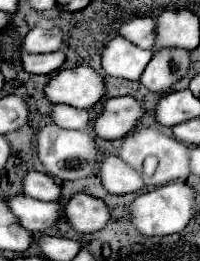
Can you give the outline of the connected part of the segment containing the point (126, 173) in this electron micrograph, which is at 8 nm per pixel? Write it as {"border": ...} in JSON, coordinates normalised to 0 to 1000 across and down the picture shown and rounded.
{"border":[[[530,598],[510,621],[510,705],[560,743],[650,743],[720,720],[720,674],[760,667],[780,644],[780,613],[750,598],[710,651],[660,644],[600,598]]]}

